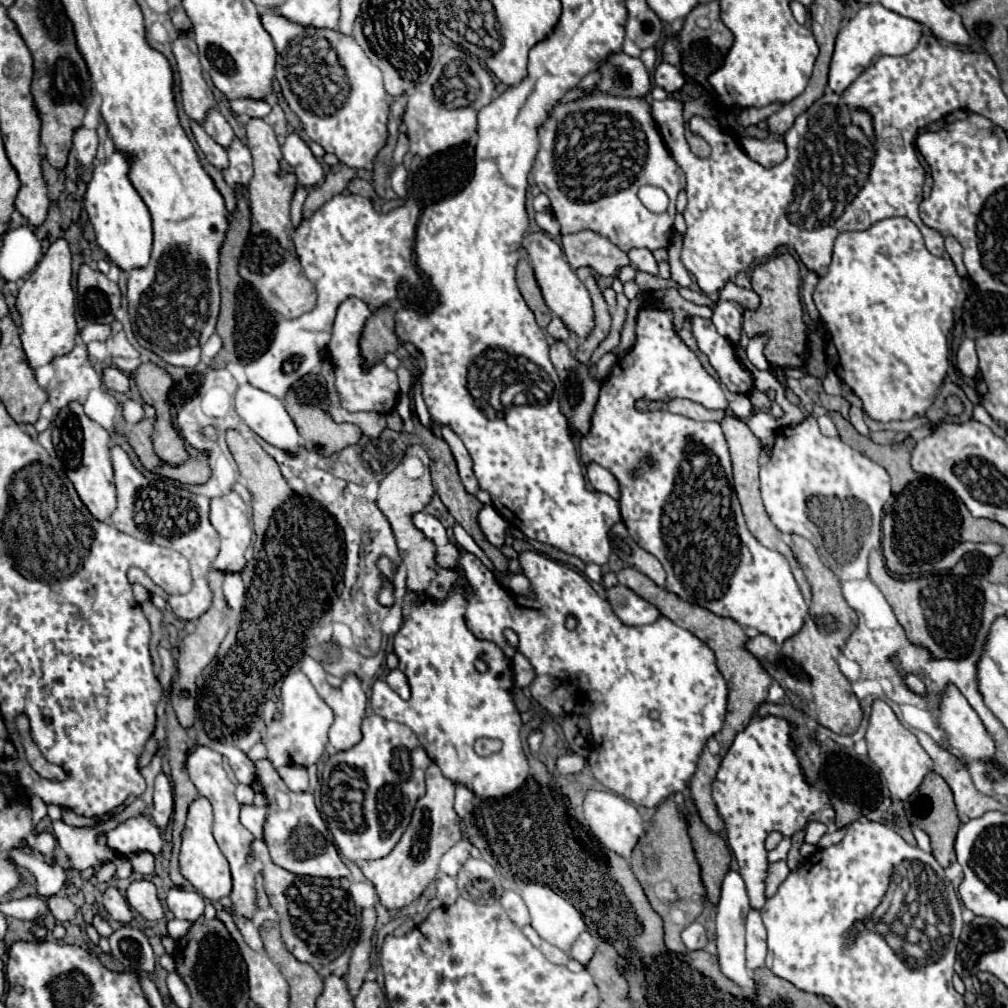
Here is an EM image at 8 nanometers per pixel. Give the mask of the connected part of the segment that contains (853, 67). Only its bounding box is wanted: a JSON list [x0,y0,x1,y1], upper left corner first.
[829,5,923,93]

